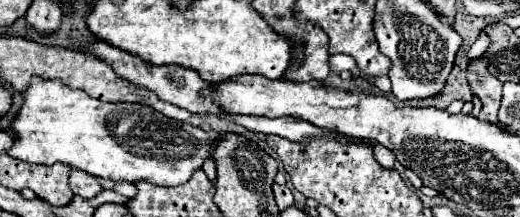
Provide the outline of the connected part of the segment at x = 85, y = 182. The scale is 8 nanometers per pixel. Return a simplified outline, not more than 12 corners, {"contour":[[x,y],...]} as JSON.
{"contour":[[72,170],[70,188],[76,196],[94,198],[102,184],[82,170]]}

